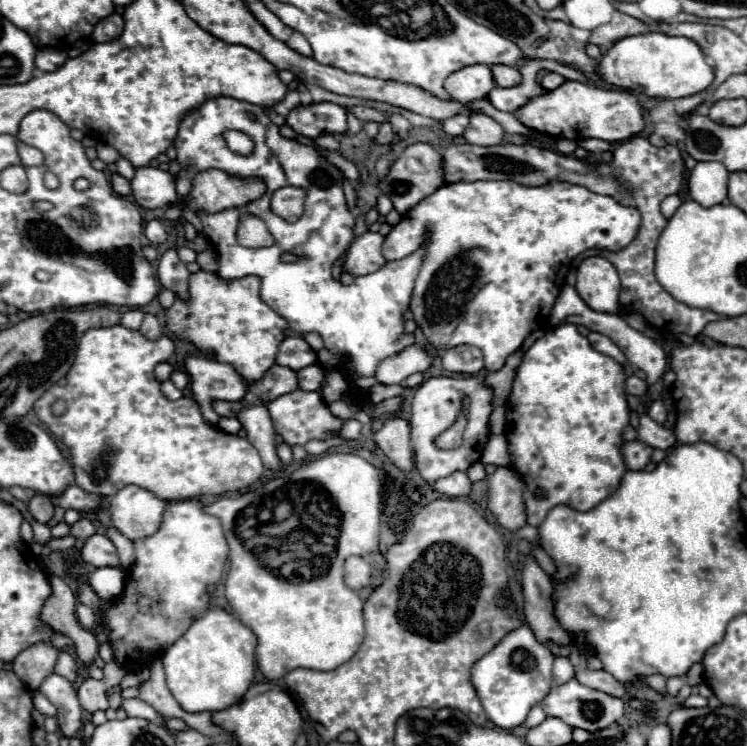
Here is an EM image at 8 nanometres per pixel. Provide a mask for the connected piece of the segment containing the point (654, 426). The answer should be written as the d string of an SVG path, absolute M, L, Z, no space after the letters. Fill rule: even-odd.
M647 414L641 416L641 424L639 424L639 440L653 446L653 448L661 448L661 450L669 450L671 446L677 444L677 438L673 434L673 430L653 422Z

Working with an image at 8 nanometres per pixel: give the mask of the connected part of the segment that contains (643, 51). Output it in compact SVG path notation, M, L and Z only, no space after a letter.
M657 32L617 40L599 60L597 72L607 84L649 98L683 98L705 90L713 82L713 66L705 60L705 54L701 54L701 48L693 40Z

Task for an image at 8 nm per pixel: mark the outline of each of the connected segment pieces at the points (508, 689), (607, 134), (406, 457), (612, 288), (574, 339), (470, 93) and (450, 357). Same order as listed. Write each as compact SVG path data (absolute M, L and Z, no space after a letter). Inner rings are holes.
M527 626L511 630L491 652L487 652L471 670L473 686L489 720L505 730L517 728L525 722L529 710L539 704L555 686L553 680L555 656L547 646L541 646Z
M565 80L559 88L543 92L537 98L529 98L515 110L515 118L531 130L549 134L553 138L579 140L601 138L607 142L623 142L643 130L643 106L639 98L627 90L605 90L599 86Z
M399 416L387 418L383 422L383 428L373 434L373 440L399 470L411 474L411 470L415 468L415 450L411 444L411 432L407 422L403 422Z
M603 256L585 258L577 270L575 290L585 304L597 312L615 314L619 306L619 276L615 266Z
M561 324L561 326L555 326L551 328L543 338L539 338L523 356L523 362L521 366L517 368L517 376L515 376L515 382L513 382L513 392L511 392L511 398L509 398L509 404L507 404L507 428L505 428L505 438L509 442L509 454L511 454L511 468L515 470L515 474L521 476L521 480L525 482L525 492L523 492L523 502L525 502L525 514L527 514L527 524L531 526L539 526L547 512L557 506L557 504L565 504L573 510L579 510L579 512L587 512L591 508L595 508L597 504L601 504L605 498L609 498L621 484L621 478L623 474L627 472L627 466L623 462L623 456L621 456L621 446L625 444L625 440L621 438L623 430L629 426L629 404L627 404L627 394L625 394L625 370L619 362L615 362L613 358L593 350L593 346L589 346L587 338L581 336L577 332L577 328L573 324ZM535 488L543 488L547 492L545 498L535 498L533 496L533 490Z
M485 64L465 66L445 78L445 90L457 102L471 102L487 98L489 90L495 86L491 68Z
M455 346L443 356L443 368L457 374L479 374L483 370L481 350L475 346Z

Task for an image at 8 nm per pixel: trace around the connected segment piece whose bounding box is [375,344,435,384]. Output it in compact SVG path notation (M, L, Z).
M409 346L399 354L385 358L377 368L377 380L381 384L399 384L415 372L425 372L435 360L435 354L423 346Z

